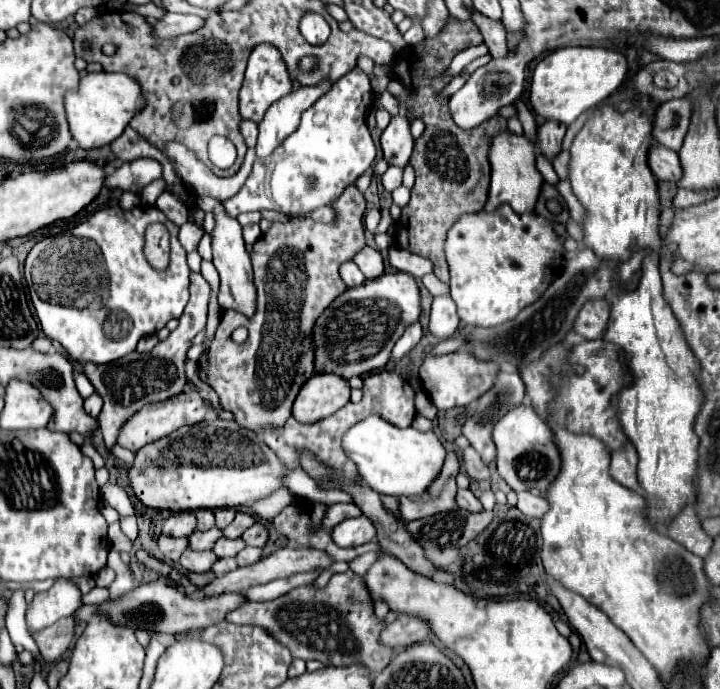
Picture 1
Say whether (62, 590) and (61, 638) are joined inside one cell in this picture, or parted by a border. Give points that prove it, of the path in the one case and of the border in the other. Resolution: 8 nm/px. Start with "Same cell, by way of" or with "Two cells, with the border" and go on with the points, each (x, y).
Two cells, with the border (32, 634), (50, 627), (59, 619), (72, 616)

